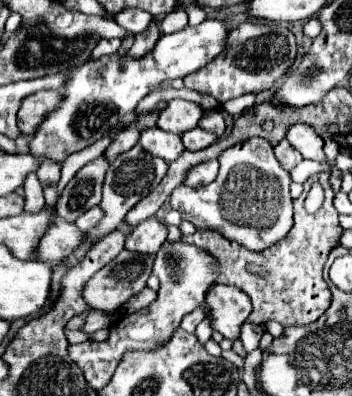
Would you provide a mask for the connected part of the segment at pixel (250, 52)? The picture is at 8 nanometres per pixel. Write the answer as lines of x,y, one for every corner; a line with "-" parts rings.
242,23
228,33
226,45
228,47
224,49
224,53
208,61
204,69
184,77
186,87
200,93
216,95
220,103
246,93
262,93
272,89
274,83
288,71
288,67
298,57
298,43
294,33
288,27
280,27
278,23

